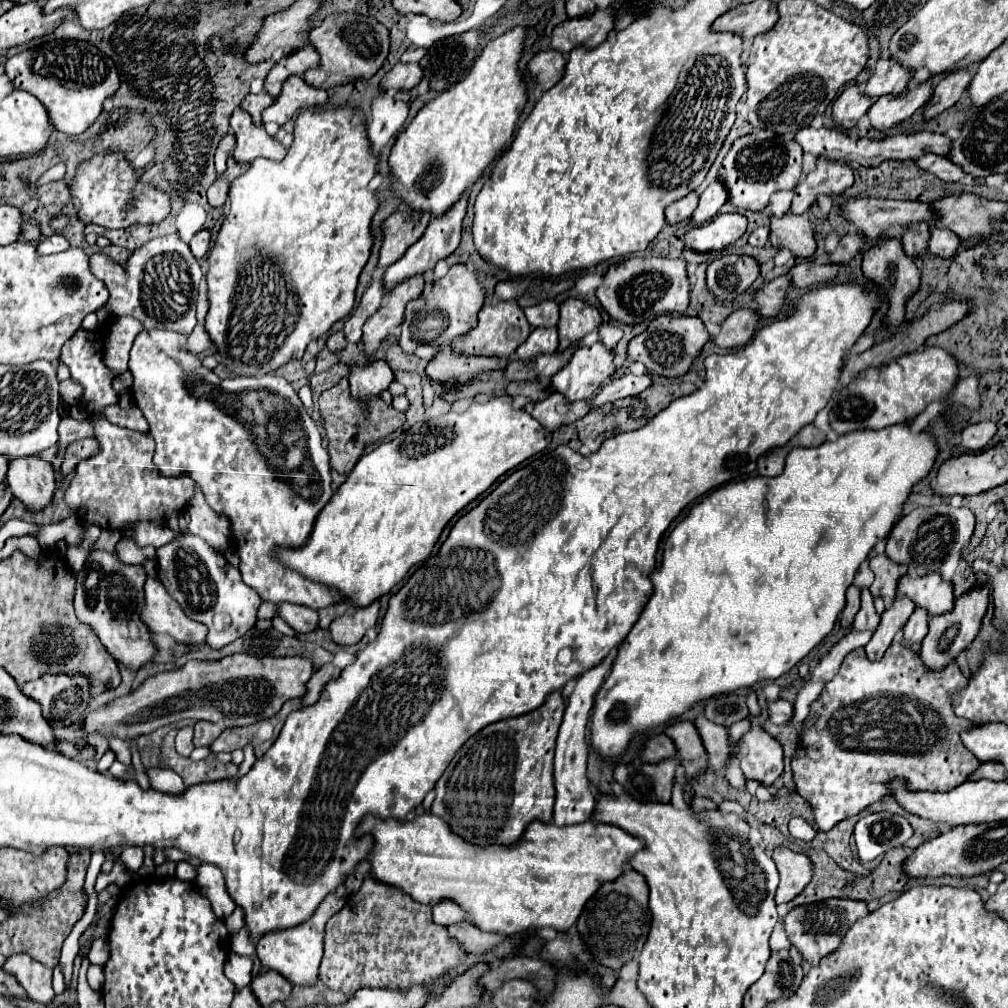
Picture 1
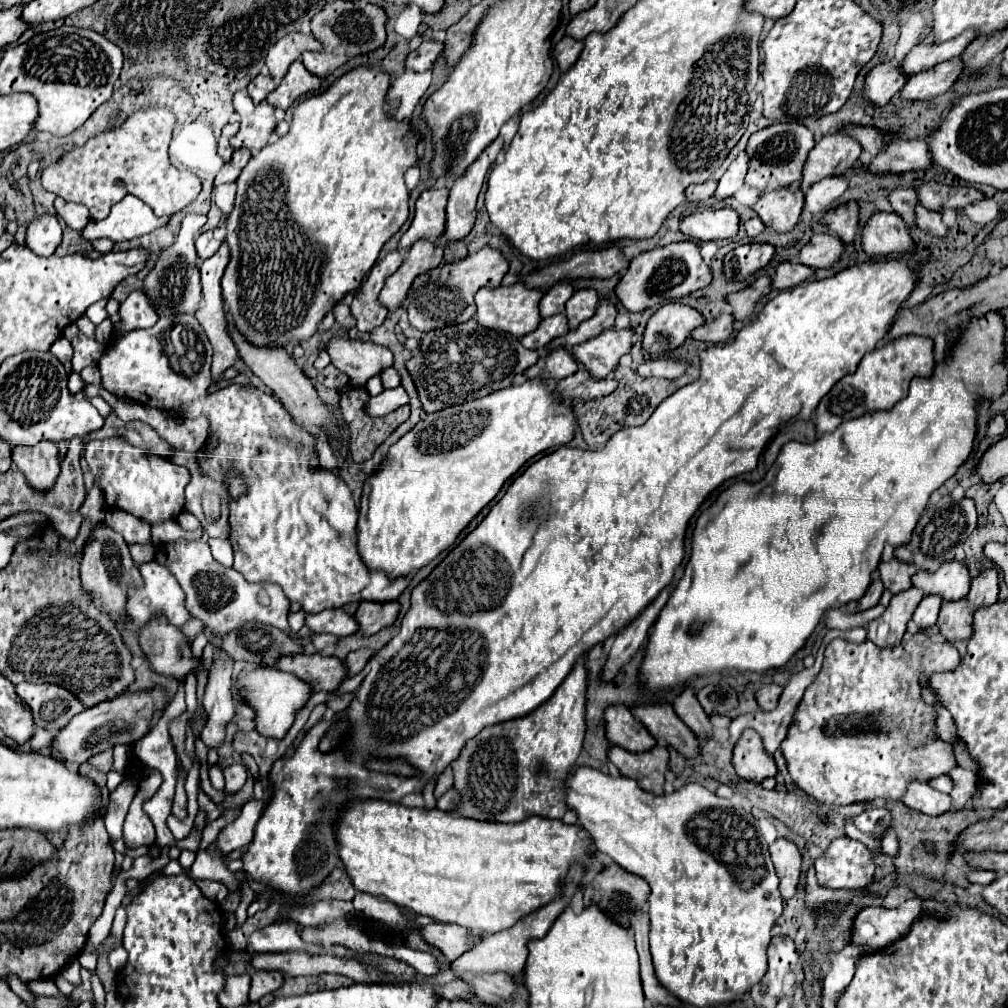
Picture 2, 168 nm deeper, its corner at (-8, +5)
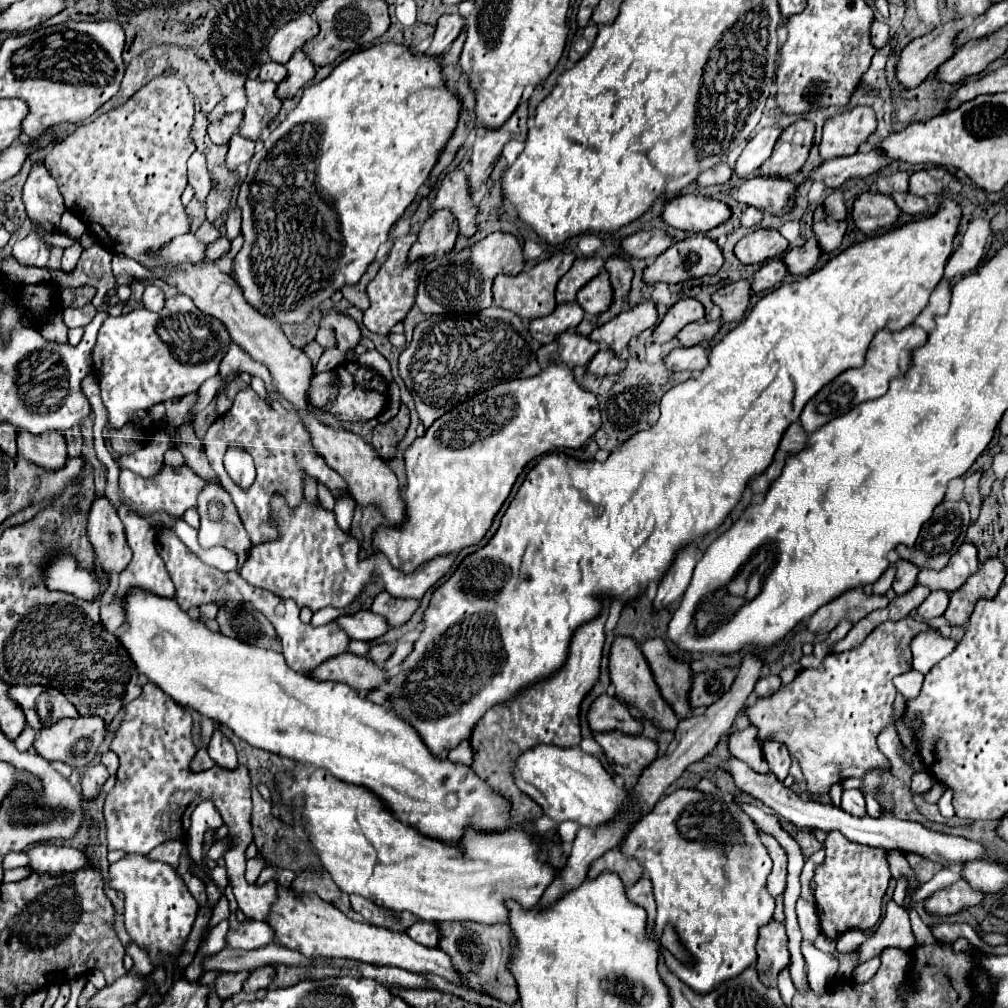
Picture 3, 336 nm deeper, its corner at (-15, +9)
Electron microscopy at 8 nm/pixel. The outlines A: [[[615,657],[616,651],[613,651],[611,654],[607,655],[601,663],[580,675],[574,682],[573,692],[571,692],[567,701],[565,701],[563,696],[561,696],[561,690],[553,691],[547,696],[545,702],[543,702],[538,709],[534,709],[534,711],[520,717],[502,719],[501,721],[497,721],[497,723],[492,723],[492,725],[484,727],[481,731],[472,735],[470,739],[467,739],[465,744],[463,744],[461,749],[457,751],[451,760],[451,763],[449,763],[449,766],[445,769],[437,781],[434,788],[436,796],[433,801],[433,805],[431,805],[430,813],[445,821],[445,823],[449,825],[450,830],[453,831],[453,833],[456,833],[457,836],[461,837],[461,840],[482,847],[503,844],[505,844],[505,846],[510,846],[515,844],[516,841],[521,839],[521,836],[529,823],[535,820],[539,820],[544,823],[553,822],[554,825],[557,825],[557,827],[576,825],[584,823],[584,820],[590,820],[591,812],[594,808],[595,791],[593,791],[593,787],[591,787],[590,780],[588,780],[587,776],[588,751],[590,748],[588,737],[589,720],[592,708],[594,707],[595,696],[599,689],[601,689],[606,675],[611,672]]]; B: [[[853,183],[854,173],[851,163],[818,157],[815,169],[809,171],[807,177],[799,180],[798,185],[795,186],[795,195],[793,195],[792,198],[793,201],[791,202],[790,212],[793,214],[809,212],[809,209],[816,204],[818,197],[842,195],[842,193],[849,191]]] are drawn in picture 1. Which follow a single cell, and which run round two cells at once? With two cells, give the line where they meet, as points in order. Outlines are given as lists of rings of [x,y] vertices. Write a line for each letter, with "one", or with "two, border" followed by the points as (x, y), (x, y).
A: two, border (566, 701), (553, 753), (555, 797), (552, 821)
B: one

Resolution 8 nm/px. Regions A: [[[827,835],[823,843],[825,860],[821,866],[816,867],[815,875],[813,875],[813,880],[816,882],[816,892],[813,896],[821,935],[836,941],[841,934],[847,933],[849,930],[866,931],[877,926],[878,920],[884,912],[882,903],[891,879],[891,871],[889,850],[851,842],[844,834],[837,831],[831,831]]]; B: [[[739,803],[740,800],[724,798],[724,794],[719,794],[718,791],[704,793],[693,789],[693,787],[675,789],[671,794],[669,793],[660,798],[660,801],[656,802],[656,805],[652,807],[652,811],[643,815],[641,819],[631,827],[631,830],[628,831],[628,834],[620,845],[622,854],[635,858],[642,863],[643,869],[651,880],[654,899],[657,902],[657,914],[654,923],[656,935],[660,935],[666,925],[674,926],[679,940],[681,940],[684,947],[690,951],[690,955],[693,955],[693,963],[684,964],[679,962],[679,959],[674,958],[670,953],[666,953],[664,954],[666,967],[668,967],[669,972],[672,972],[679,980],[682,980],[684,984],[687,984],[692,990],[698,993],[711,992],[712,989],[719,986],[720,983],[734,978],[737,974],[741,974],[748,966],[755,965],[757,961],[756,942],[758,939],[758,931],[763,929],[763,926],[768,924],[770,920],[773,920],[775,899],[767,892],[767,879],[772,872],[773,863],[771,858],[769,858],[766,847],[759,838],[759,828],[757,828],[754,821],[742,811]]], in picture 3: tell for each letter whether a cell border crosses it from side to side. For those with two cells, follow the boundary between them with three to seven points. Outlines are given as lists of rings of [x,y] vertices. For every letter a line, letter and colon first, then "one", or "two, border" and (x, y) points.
A: one
B: one

